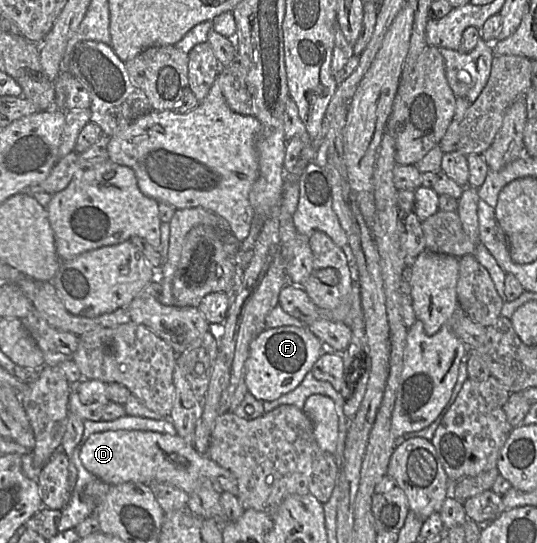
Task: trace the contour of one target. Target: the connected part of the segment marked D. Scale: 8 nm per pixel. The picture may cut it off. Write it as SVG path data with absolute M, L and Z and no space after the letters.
M107 430L91 434L81 445L78 457L90 473L109 485L125 482L167 482L188 495L204 481L210 480L221 492L237 494L237 480L227 469L220 467L207 455L199 454L178 434L139 430Z

